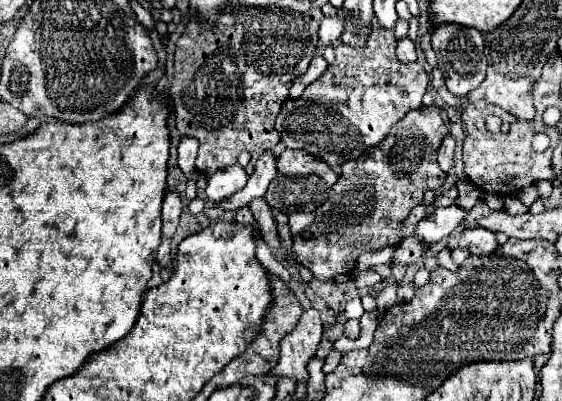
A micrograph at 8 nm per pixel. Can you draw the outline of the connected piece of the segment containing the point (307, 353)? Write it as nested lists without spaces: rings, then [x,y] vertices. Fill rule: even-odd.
[[[309,308],[303,312],[297,328],[283,338],[281,356],[275,370],[269,374],[285,374],[293,380],[307,380],[307,362],[317,354],[317,346],[323,336],[323,324],[319,312]]]

